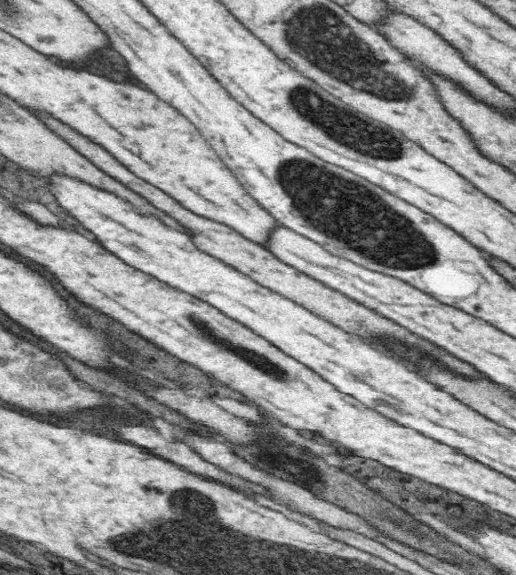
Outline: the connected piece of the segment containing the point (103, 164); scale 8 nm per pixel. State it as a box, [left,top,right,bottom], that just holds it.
[32,109,486,377]

